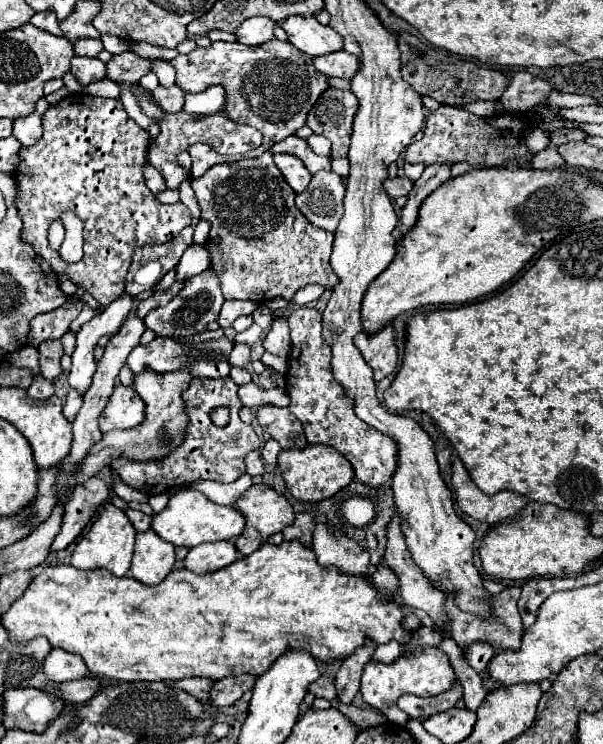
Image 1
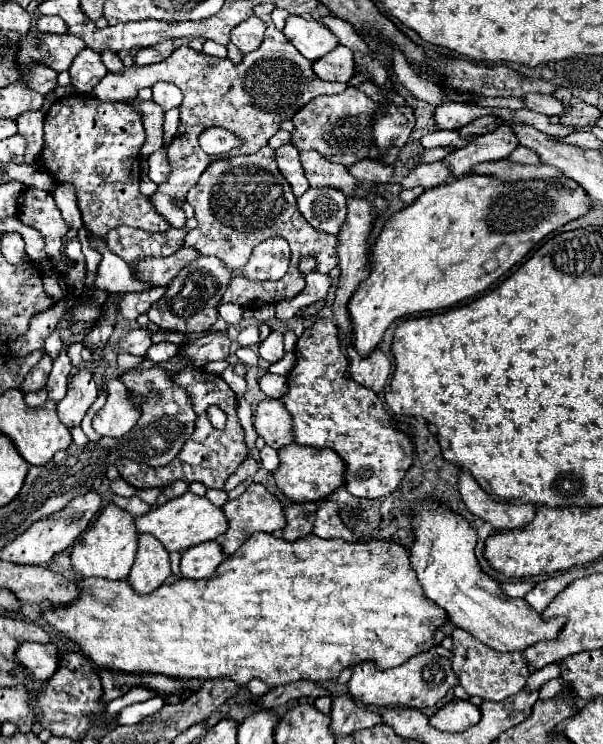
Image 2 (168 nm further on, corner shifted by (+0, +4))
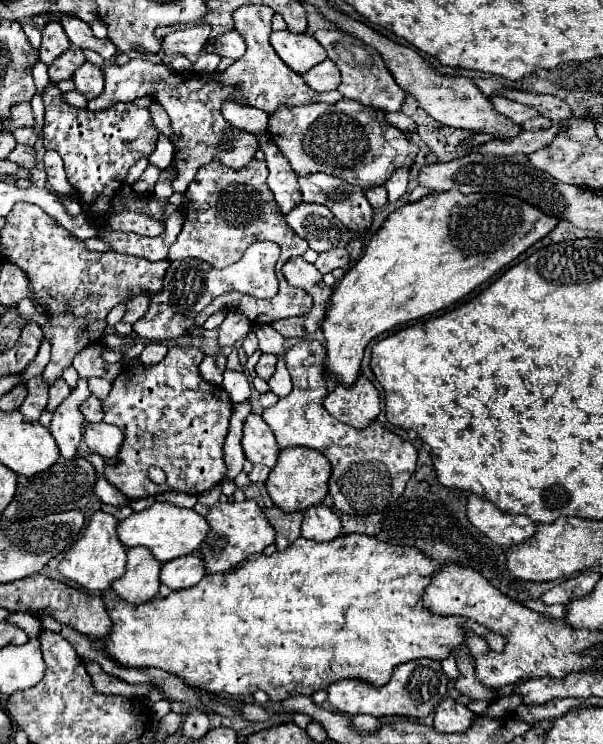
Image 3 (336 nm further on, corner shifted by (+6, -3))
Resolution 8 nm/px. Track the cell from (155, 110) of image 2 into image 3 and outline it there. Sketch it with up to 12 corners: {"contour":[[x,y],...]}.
{"contour":[[138,160],[128,176],[126,182],[132,186],[140,174],[146,170],[148,160]]}

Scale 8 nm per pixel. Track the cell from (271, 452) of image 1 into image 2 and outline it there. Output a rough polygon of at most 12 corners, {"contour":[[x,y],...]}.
{"contour":[[272,447],[260,451],[262,467],[270,473],[278,469],[278,453]]}

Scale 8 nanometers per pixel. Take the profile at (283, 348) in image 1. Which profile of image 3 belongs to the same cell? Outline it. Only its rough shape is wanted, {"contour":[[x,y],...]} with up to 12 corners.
{"contour":[[262,354],[256,374],[268,380],[276,370],[276,356]]}

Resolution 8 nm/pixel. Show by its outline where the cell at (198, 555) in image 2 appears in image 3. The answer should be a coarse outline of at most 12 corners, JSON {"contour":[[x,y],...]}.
{"contour":[[196,554],[166,562],[160,582],[170,590],[192,588],[206,576]]}

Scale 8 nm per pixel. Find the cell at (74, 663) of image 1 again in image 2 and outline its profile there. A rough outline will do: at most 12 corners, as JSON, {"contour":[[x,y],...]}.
{"contour":[[20,643],[16,663],[34,681],[46,681],[58,667],[54,643]]}

